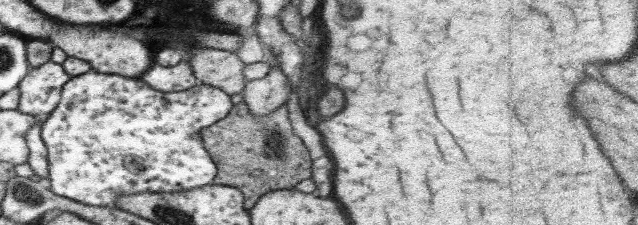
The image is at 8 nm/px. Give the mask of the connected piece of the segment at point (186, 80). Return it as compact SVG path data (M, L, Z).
M185 56L175 66L164 67L156 60L140 77L147 85L163 92L182 92L195 87L199 81L194 76L188 57Z

